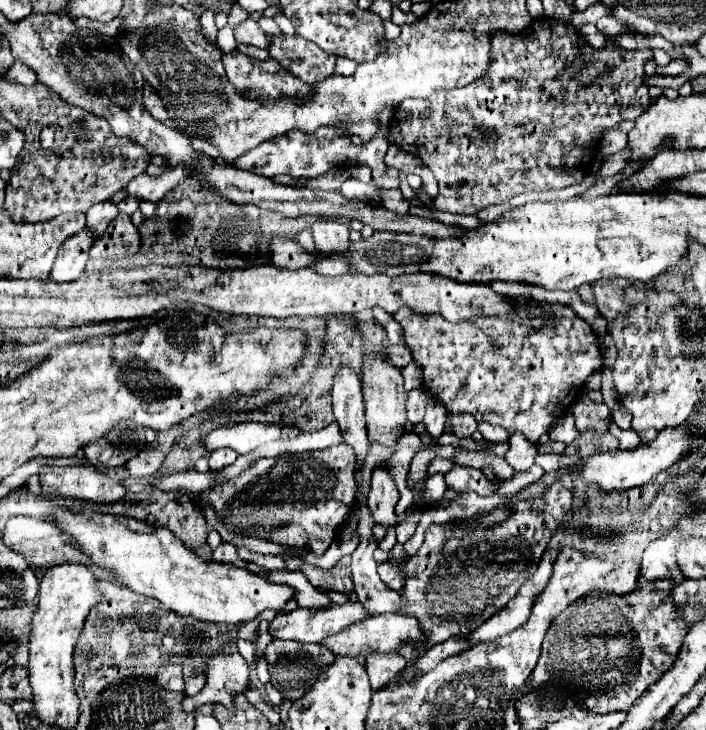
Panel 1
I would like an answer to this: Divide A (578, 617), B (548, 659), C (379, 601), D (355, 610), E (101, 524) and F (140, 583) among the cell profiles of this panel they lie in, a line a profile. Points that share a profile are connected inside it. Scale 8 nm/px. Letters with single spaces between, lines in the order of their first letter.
A B
C
D
E F

